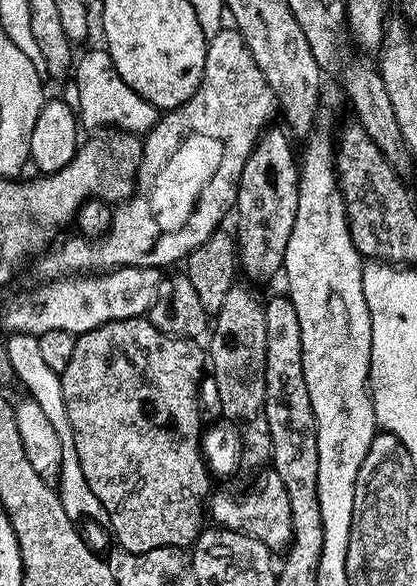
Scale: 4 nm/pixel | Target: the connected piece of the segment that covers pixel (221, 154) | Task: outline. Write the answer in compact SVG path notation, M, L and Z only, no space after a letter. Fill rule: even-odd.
M224 29L220 33L216 33L216 37L208 40L206 45L206 60L204 61L204 73L200 85L196 89L194 96L182 103L176 108L167 110L165 114L159 118L153 127L145 132L144 142L142 144L142 160L138 166L138 182L134 185L134 194L131 198L119 202L113 208L110 228L105 235L101 237L77 237L78 239L66 239L59 245L55 251L50 251L38 263L38 271L47 280L57 279L59 277L69 277L72 275L81 275L83 273L101 273L107 269L115 267L156 267L166 269L169 263L185 260L186 256L198 248L201 243L208 241L208 237L213 231L219 230L222 218L226 215L226 210L233 208L238 202L238 182L242 176L244 165L248 161L248 157L252 153L254 144L258 142L259 135L262 134L266 123L276 115L276 100L272 89L266 84L264 73L260 69L260 65L256 65L256 61L252 57L252 53L248 49L248 45L242 40L242 34L236 29Z

